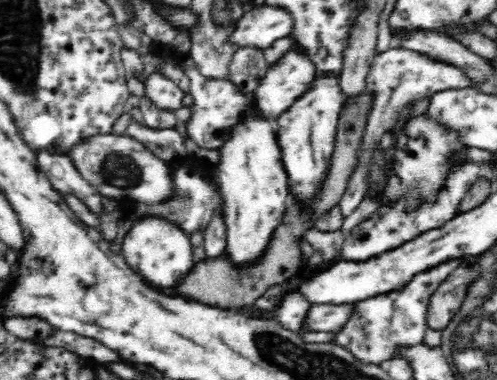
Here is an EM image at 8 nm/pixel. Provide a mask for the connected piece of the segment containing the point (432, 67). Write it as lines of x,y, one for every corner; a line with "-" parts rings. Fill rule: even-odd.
392,45
387,51
376,53
366,80
366,93
372,95
372,102
370,102
370,112
366,116
364,136
362,136
362,142
360,142
360,148
358,148
359,164
339,203
344,216
354,212
362,203
362,200
367,197
368,170
372,164
371,161
374,160
374,153
380,149
380,138
384,133
396,130
398,120
400,120
400,112
404,110
404,106
408,102
416,102
421,98
428,97
434,92
472,87
472,81
466,79
466,75
462,75
460,69
434,61
434,59
416,51
406,50
406,48
395,45

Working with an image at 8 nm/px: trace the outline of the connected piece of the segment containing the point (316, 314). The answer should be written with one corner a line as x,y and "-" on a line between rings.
353,305
311,306
305,320
305,330
310,332
337,333
350,319
355,311

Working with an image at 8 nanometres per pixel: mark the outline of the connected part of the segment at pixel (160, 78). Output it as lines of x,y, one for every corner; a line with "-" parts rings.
156,72
149,74
145,80
145,92
158,108
170,112
182,108
182,100
186,96
186,92
174,81

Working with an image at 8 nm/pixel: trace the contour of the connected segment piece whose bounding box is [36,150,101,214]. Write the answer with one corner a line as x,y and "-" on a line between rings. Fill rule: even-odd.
40,150
36,152
40,169
62,196
74,196
92,211
100,212
101,195
84,179
66,155

